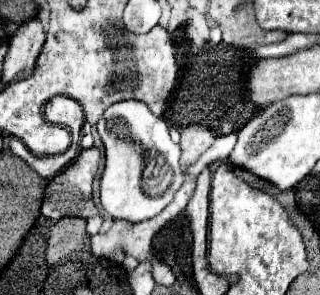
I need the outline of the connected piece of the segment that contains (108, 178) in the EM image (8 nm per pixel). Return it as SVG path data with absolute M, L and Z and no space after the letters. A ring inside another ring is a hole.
M118 101L106 109L98 121L98 133L106 147L106 167L100 183L100 201L108 215L114 219L126 219L140 223L156 217L172 199L176 189L184 185L188 177L200 173L198 165L184 171L180 167L180 145L170 139L168 125L158 119L142 101ZM156 119L156 133L154 133ZM154 151L154 167L146 167L146 153Z

